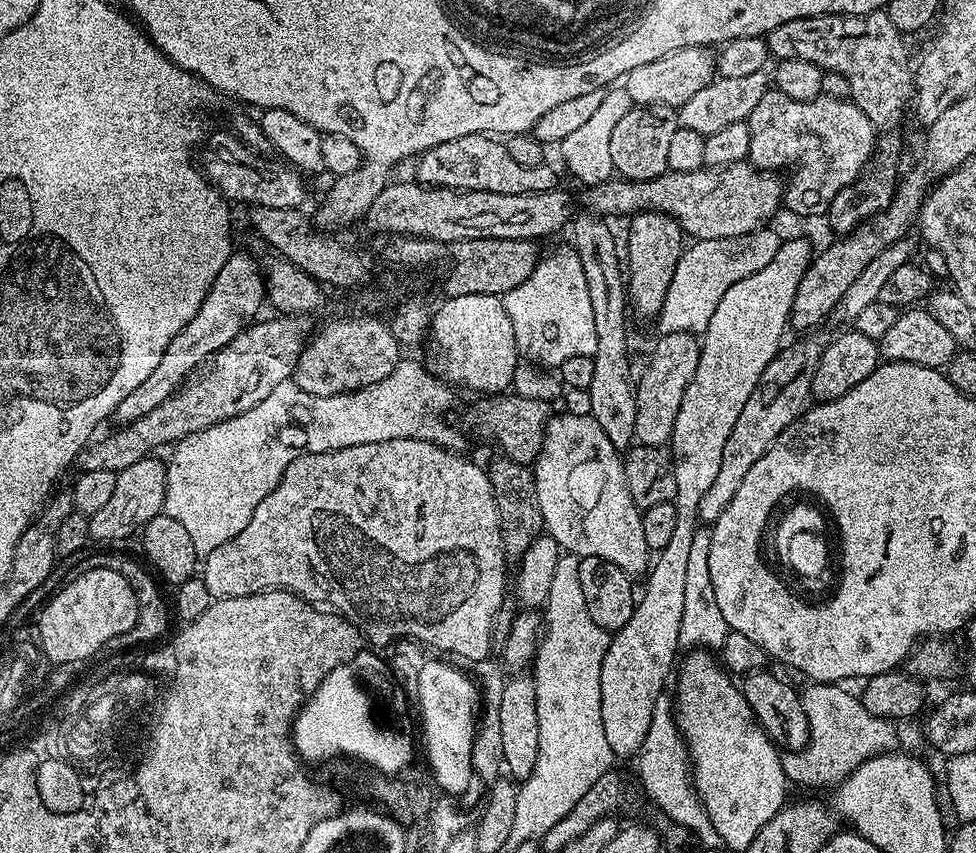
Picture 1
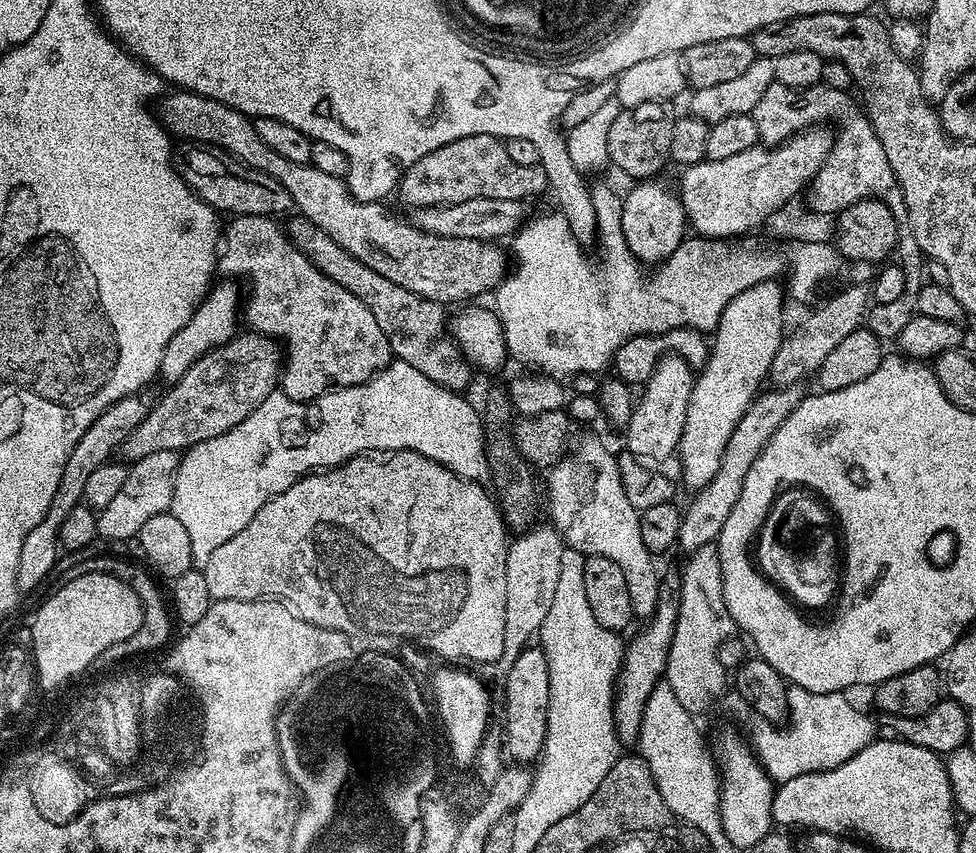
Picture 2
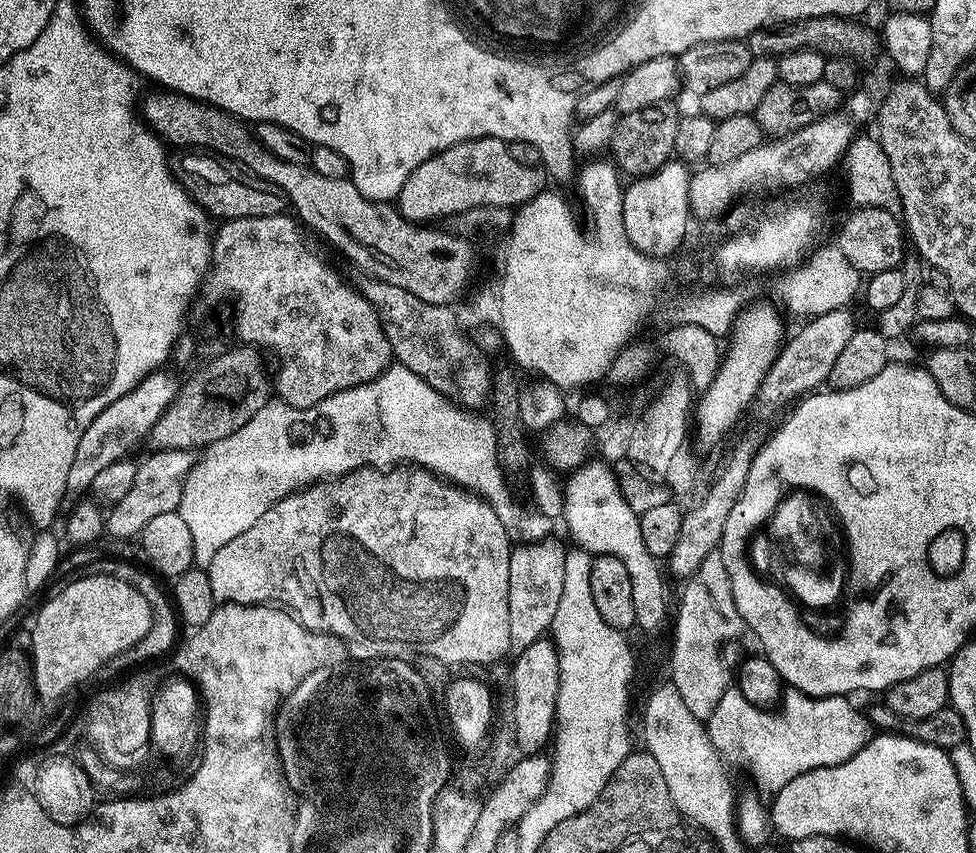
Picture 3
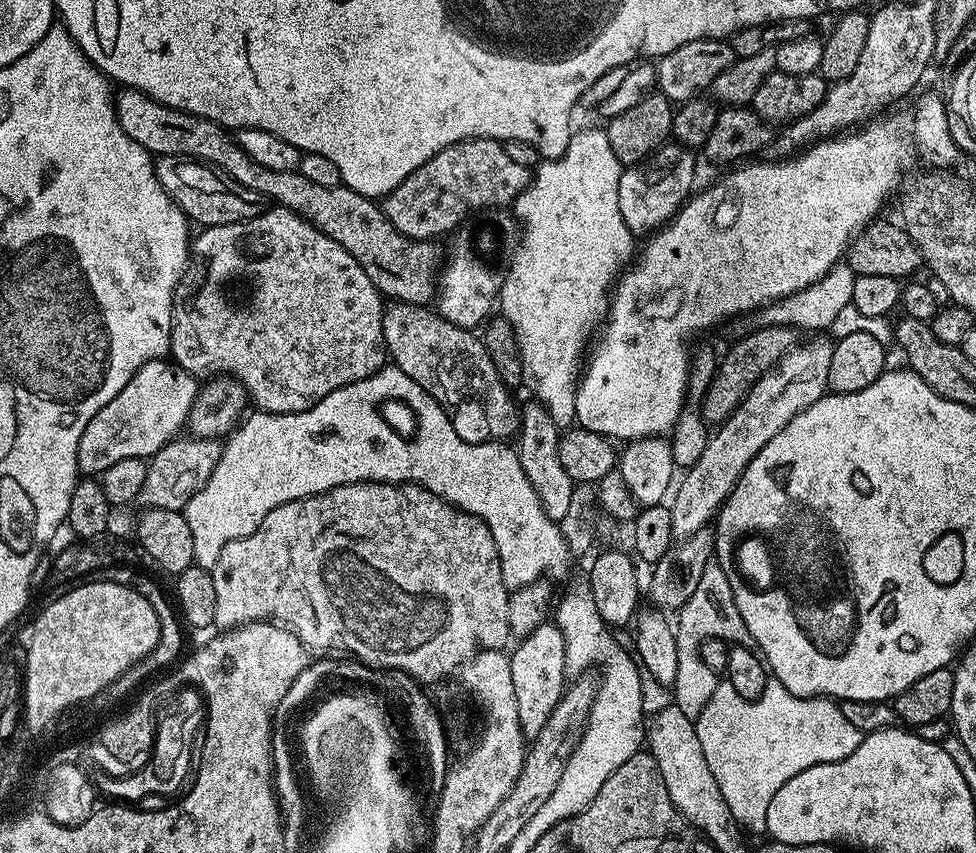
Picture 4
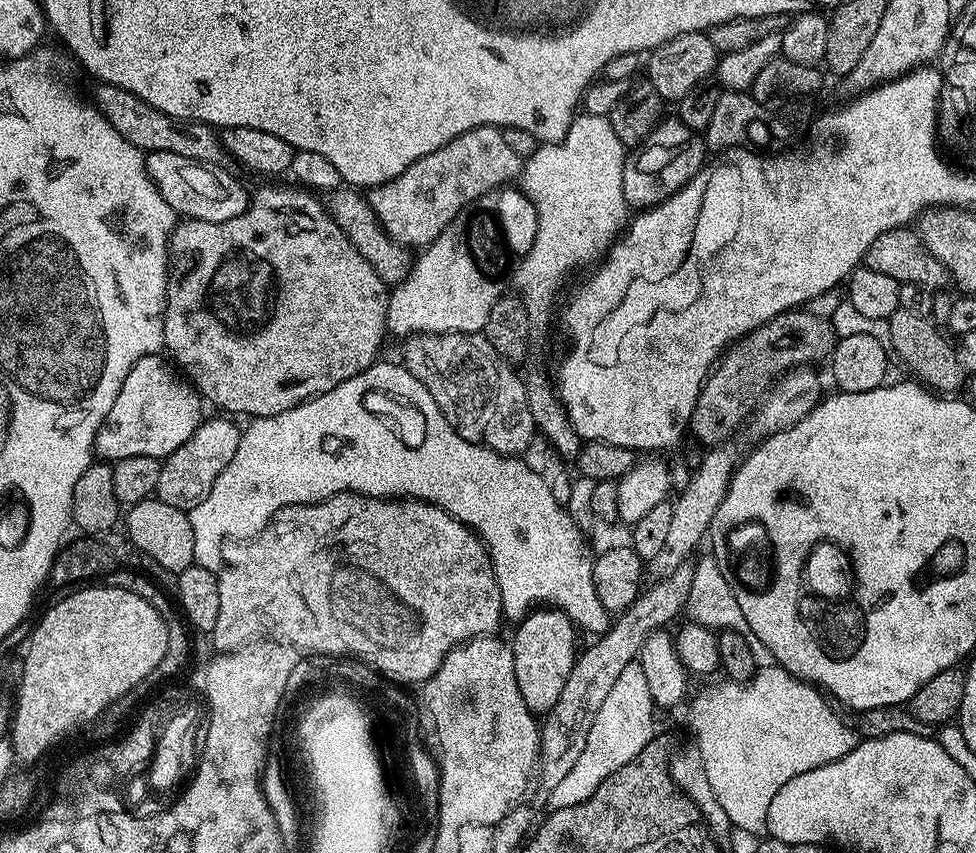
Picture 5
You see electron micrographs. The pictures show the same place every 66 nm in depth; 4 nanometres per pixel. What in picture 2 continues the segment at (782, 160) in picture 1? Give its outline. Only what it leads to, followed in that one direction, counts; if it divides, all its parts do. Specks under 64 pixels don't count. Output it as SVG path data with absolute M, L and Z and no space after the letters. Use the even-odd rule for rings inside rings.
M824 83L812 88L791 88L785 84L772 84L766 94L762 94L758 106L754 106L751 116L758 126L758 134L765 145L775 146L791 139L806 128L823 125L824 120L840 120L852 108L849 93L843 88L831 88ZM867 115L848 116L844 120L844 129L835 137L832 153L826 158L824 166L813 177L807 189L807 207L813 213L826 212L839 214L854 202L867 200L869 197L882 201L896 217L905 215L904 195L896 182L896 176L890 170L886 150L872 128L872 121Z

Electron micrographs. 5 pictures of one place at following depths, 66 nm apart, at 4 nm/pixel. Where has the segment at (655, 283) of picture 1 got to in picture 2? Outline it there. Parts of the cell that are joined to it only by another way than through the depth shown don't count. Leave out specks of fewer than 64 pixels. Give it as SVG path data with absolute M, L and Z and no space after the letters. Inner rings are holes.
M656 178L641 179L622 196L622 230L626 245L645 266L656 266L670 259L674 250L686 239L686 217L677 189L660 182Z

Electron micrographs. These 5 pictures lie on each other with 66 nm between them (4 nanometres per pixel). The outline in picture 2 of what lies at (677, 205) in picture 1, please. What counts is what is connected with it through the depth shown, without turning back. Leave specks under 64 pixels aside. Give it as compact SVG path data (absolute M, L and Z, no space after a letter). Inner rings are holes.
M813 126L797 132L783 144L757 146L742 150L742 154L734 154L731 158L705 158L698 164L687 165L683 169L680 184L678 183L678 195L691 231L701 237L735 238L734 236L740 236L743 232L758 227L760 223L763 225L768 222L780 207L795 201L811 185L813 177L824 166L826 158L832 153L834 143L833 133L828 133L826 129L824 126Z

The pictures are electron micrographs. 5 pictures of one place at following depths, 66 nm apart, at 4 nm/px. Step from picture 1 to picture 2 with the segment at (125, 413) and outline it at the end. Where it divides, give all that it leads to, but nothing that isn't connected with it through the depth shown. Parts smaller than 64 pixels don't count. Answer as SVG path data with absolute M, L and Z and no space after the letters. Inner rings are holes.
M219 282L213 283L208 289L208 295L200 301L199 306L196 308L196 313L188 319L186 326L182 326L182 330L178 330L178 334L169 336L168 344L164 348L162 354L162 362L158 369L159 379L165 380L165 385L171 386L182 378L182 374L186 374L186 370L194 362L198 362L204 357L207 352L213 352L216 348L220 348L225 342L232 339L237 335L238 328L236 328L236 319L241 319L242 316L242 292L235 288L235 283L224 282L228 284L219 284Z

